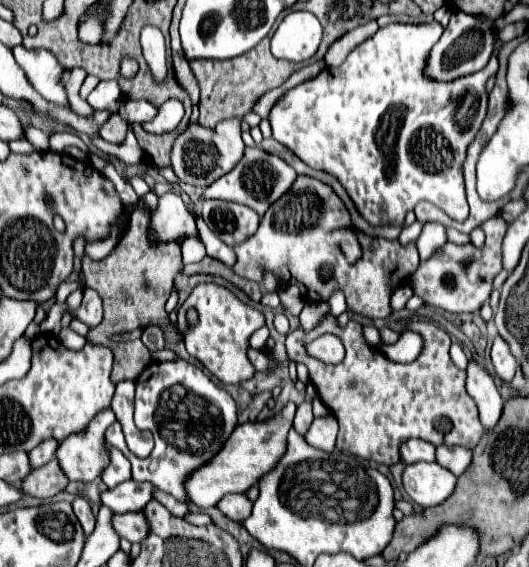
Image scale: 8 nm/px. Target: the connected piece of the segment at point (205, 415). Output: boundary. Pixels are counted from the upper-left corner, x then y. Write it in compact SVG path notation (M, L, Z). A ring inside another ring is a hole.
M150 362L136 380L134 418L138 428L150 430L154 434L156 446L146 460L136 458L128 450L118 422L114 422L106 430L106 440L118 450L122 450L122 454L130 460L132 480L150 482L158 490L164 490L174 498L186 502L186 474L202 466L202 462L208 462L222 448L222 442L226 442L226 438L236 426L236 404L226 390L218 388L192 362Z

